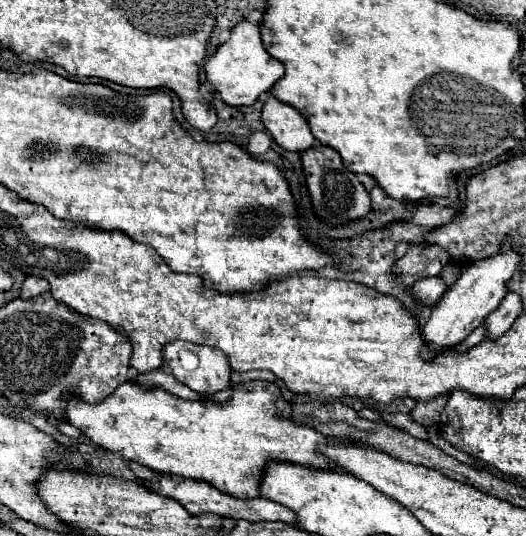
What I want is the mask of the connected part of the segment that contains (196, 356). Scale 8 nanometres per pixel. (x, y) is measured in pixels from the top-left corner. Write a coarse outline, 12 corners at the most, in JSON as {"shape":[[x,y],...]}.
{"shape":[[170,341],[164,367],[198,393],[230,385],[220,349]]}

